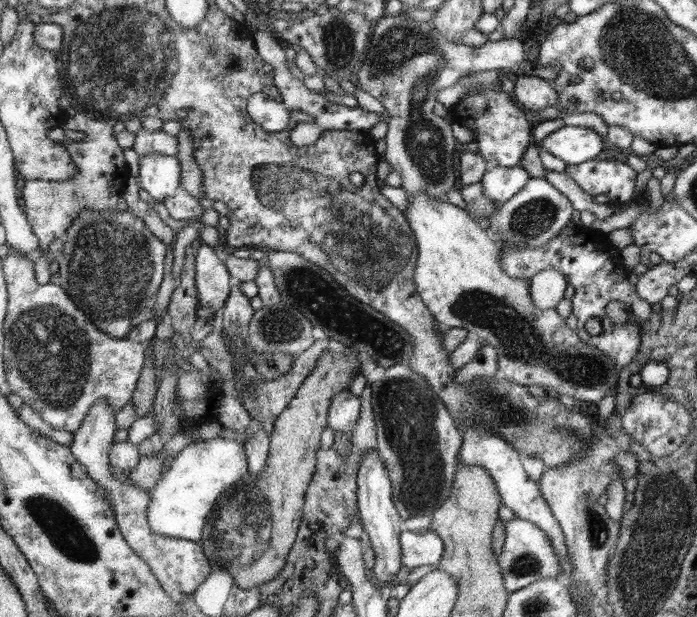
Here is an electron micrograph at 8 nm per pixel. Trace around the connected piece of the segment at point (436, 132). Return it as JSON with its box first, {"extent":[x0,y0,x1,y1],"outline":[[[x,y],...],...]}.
{"extent":[353,12,557,202],"outline":[[[406,12],[398,16],[380,18],[375,26],[374,37],[368,46],[362,67],[353,83],[358,89],[370,93],[388,112],[387,134],[383,139],[384,160],[400,173],[402,188],[410,196],[426,194],[448,202],[448,192],[456,182],[452,158],[456,140],[450,124],[434,113],[439,92],[452,87],[473,73],[510,70],[520,76],[536,76],[552,83],[557,73],[550,65],[538,66],[528,61],[517,37],[486,41],[480,47],[450,42],[429,21],[412,20]]]}

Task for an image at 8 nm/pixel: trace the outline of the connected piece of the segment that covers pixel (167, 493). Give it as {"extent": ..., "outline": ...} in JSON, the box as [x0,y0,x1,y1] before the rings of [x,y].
{"extent":[148,437,250,540],"outline":[[[226,437],[201,440],[186,446],[176,458],[170,459],[170,468],[159,478],[156,486],[150,489],[152,499],[149,503],[148,518],[149,523],[152,524],[152,532],[162,536],[182,538],[182,540],[200,540],[213,510],[219,506],[219,500],[248,474],[250,466],[246,466],[246,459],[246,449],[243,444]]]}

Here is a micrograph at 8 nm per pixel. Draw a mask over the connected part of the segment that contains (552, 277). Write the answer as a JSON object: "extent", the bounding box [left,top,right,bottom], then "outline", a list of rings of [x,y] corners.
{"extent":[529,268,567,310],"outline":[[[555,268],[534,275],[529,279],[529,284],[535,307],[542,310],[556,308],[558,302],[564,298],[567,283],[566,277]]]}

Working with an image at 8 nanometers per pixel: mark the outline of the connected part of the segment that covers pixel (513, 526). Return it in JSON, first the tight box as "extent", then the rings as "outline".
{"extent":[498,518,560,592],"outline":[[[514,518],[505,522],[506,538],[498,562],[503,572],[508,592],[526,588],[546,578],[560,578],[560,556],[556,556],[555,546],[548,534],[532,521]]]}

